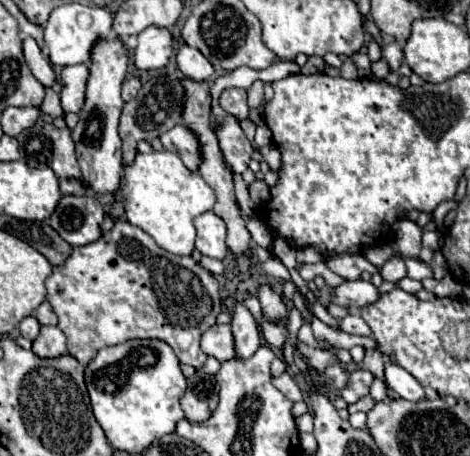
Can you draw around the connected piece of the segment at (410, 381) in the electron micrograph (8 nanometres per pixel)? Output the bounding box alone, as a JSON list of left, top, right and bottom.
[385,361,425,401]

